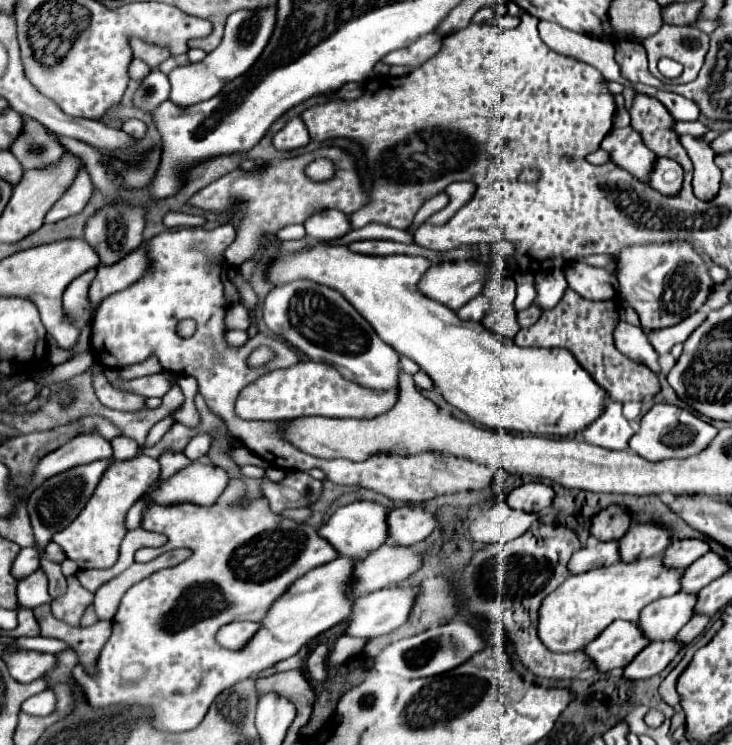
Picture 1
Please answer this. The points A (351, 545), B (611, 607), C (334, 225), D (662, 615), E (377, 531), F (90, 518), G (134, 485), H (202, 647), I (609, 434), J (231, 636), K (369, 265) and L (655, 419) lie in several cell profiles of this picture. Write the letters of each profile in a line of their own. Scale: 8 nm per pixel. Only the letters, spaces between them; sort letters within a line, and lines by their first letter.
A E
B
C
D
F G
H
I
J
K
L

